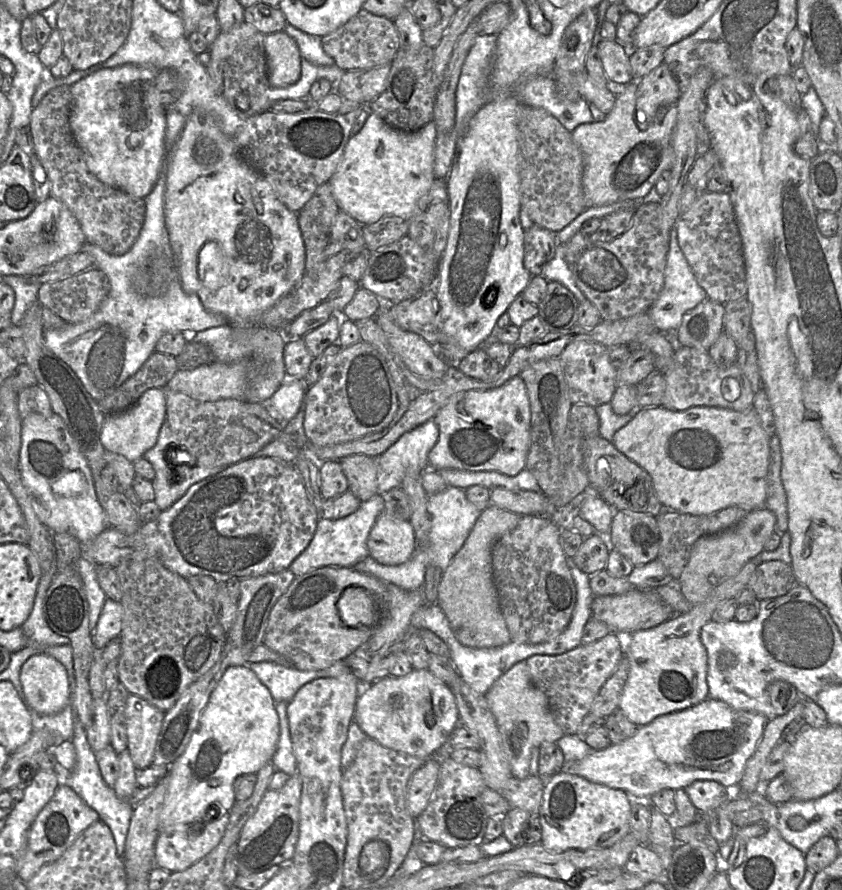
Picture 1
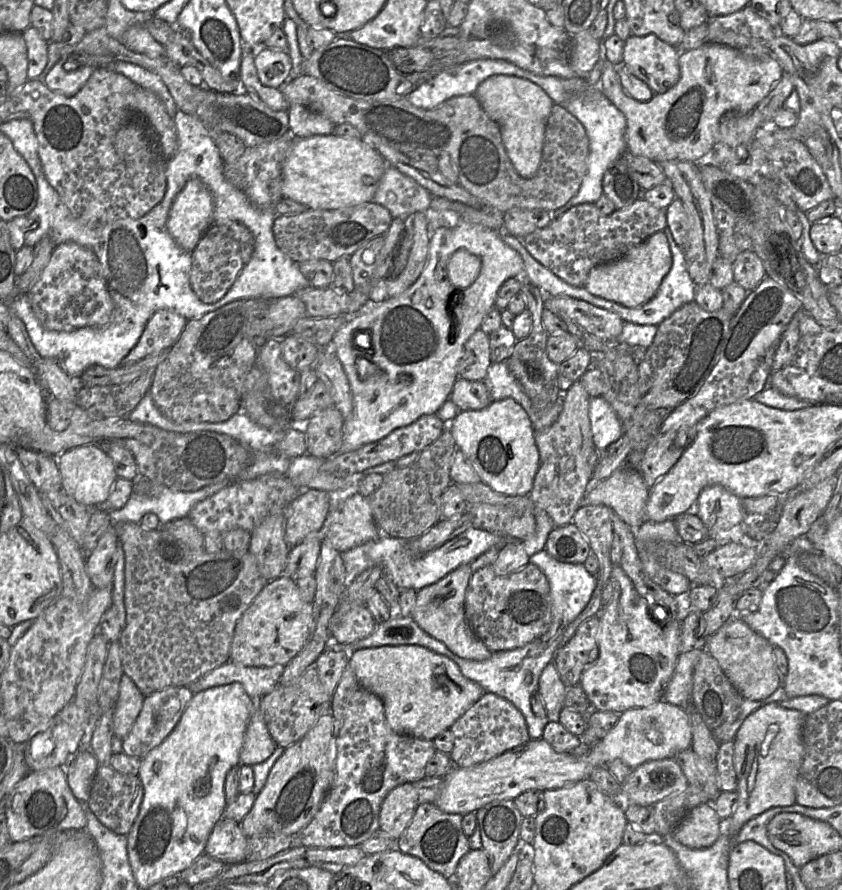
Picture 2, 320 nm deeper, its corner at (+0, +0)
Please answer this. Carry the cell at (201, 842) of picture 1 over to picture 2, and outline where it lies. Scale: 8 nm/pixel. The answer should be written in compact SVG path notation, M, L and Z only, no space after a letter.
M221 818L213 827L205 854L227 865L247 860L248 837L240 823Z

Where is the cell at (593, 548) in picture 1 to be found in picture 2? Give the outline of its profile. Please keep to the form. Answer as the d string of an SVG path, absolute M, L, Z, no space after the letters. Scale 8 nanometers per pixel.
M574 523L555 527L549 533L545 550L554 559L571 564L584 564L592 553L589 542Z

